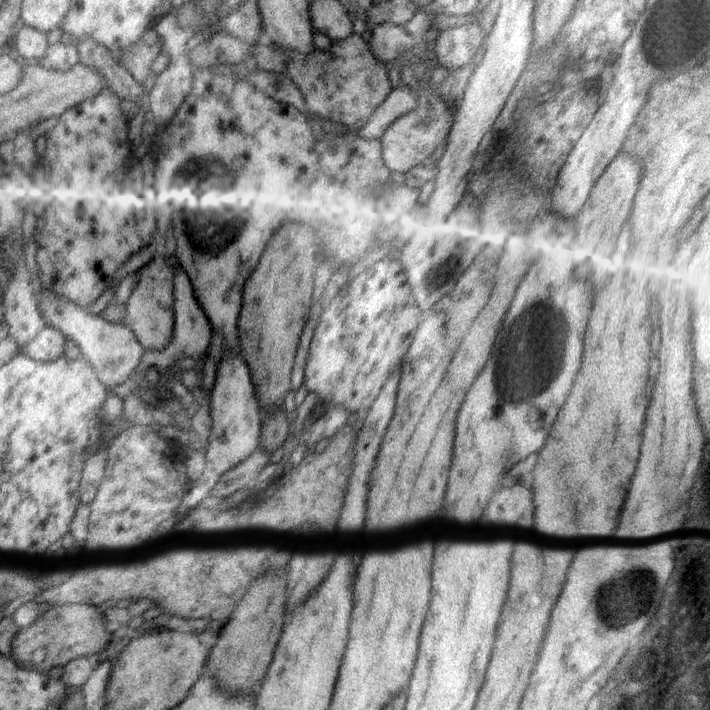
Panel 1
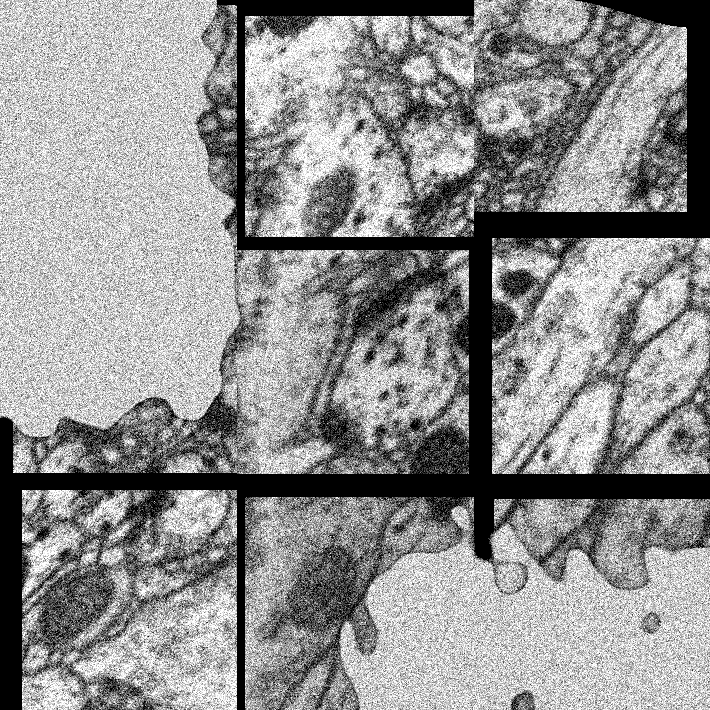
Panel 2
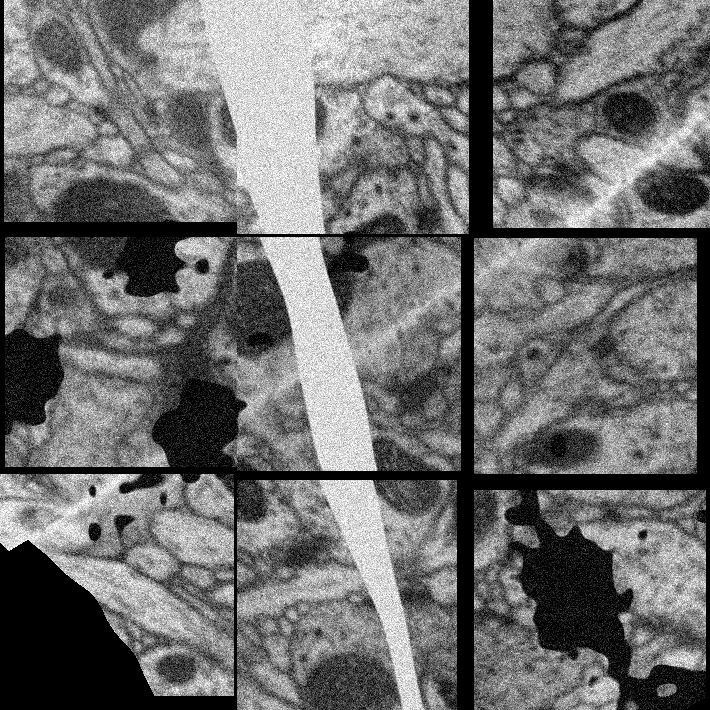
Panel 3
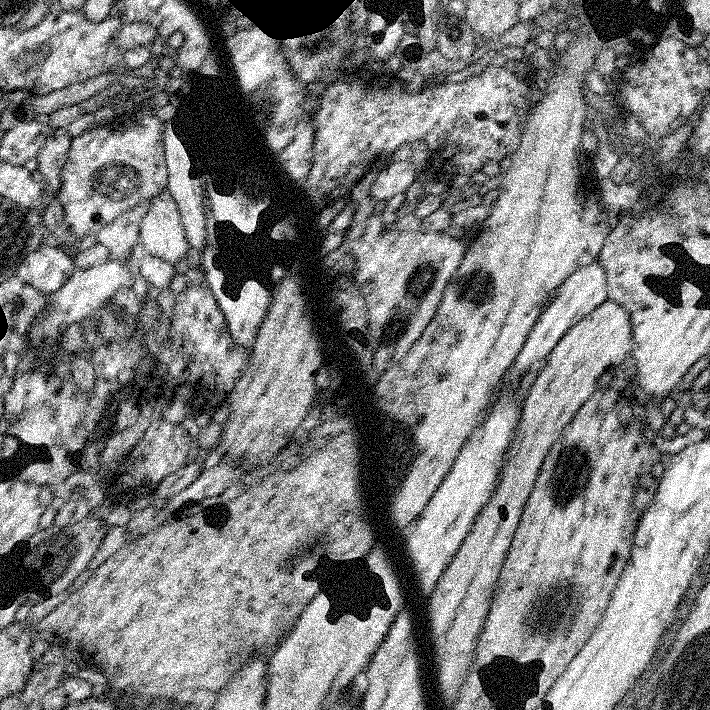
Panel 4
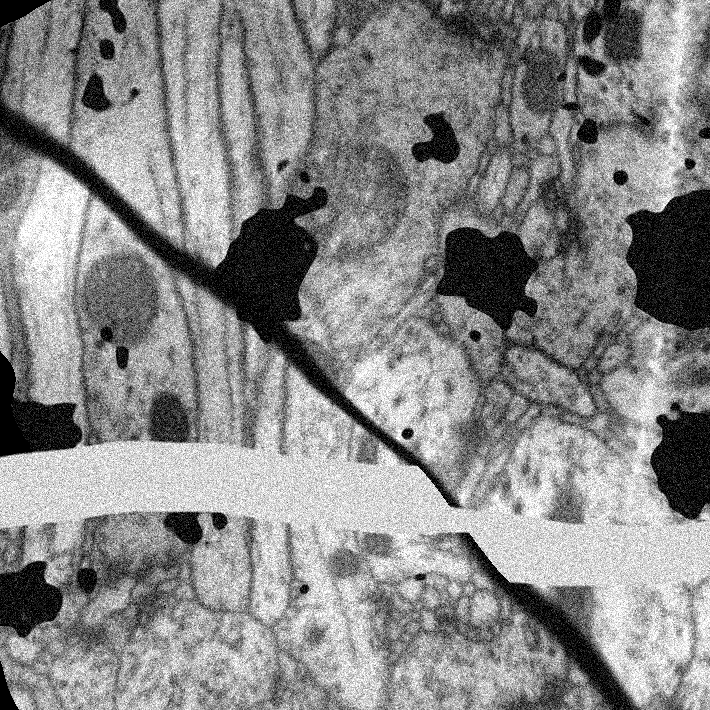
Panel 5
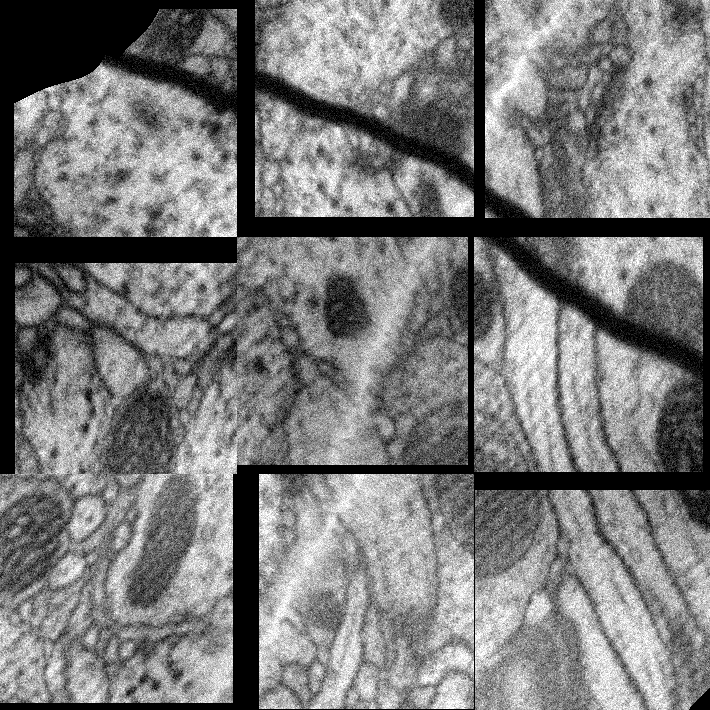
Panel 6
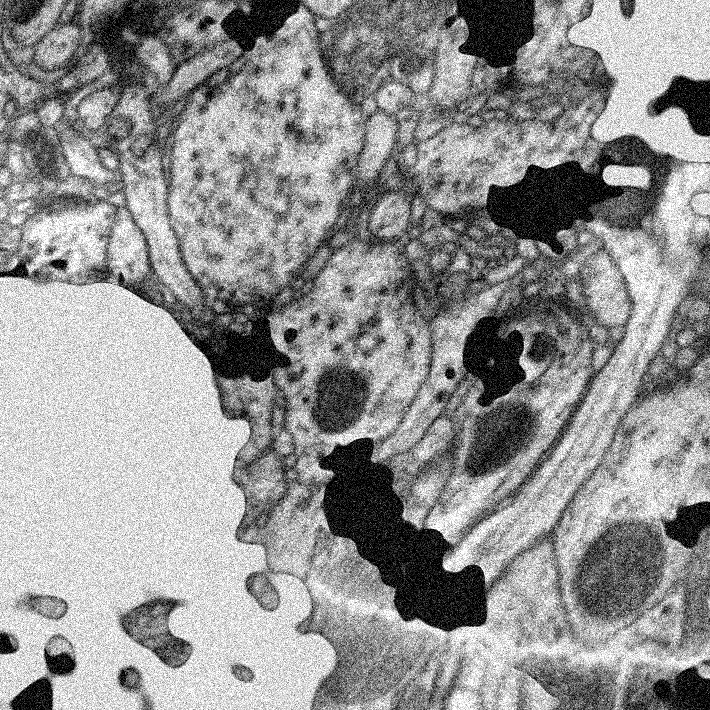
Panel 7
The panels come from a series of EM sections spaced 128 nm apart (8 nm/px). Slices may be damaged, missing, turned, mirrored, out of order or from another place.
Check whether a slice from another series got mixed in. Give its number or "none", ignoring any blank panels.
3

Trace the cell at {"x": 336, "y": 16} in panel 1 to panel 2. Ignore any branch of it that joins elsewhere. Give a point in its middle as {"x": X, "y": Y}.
{"x": 419, "y": 67}

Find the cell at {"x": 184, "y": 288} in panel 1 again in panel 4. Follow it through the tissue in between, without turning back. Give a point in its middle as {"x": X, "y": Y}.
{"x": 185, "y": 188}

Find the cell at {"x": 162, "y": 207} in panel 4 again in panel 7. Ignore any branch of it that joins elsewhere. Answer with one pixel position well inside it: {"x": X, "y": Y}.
{"x": 128, "y": 260}

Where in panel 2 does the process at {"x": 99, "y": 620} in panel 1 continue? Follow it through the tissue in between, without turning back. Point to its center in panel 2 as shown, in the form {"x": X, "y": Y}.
{"x": 35, "y": 706}

